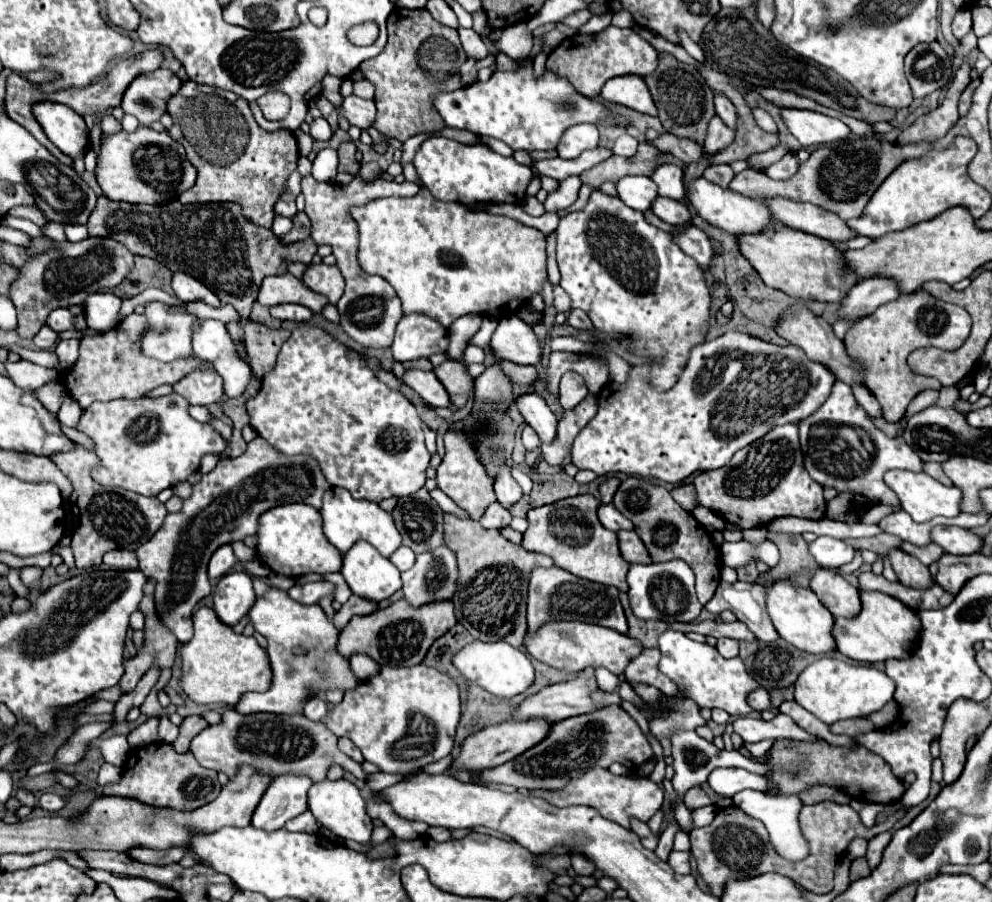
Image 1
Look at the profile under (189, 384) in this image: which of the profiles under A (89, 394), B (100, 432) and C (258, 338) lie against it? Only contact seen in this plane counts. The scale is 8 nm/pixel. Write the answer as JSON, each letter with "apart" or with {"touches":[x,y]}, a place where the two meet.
{"A":{"touches":[191,372]},"B":{"touches":[182,396]},"C":"apart"}

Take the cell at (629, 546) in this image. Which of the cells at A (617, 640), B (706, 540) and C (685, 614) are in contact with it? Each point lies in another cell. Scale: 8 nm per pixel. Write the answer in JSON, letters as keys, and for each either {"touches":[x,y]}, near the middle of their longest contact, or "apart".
{"A":"apart","B":{"touches":[644,544]},"C":{"touches":[641,562]}}

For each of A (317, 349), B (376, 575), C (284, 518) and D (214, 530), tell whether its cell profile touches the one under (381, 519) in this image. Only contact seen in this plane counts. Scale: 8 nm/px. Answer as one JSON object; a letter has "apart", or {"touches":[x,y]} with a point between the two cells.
{"A":{"touches":[353,496]},"B":{"touches":[370,544]},"C":{"touches":[326,536]},"D":{"touches":[322,497]}}

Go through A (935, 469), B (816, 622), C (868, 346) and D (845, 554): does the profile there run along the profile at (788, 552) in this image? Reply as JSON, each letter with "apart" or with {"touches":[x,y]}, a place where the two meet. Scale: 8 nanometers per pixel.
{"A":"apart","B":{"touches":[789,583]},"C":"apart","D":{"touches":[812,557]}}

